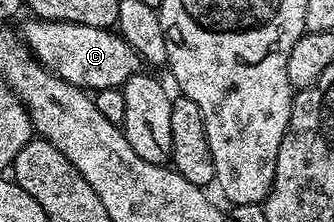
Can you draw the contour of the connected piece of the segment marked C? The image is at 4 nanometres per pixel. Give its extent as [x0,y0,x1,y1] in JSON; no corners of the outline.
[21,18,141,90]

